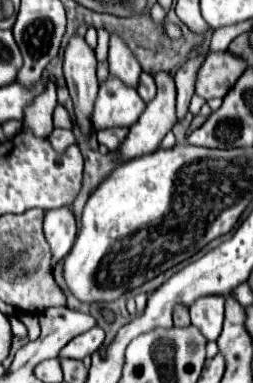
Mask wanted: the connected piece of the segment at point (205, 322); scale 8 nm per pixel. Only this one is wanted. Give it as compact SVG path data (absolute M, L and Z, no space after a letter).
M205 296L195 300L195 304L189 308L191 312L191 324L199 328L199 332L207 340L217 340L221 326L223 326L223 296Z

